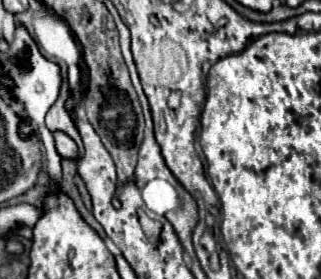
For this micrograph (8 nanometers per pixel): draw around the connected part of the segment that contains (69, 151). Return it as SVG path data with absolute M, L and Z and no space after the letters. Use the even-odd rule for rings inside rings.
M55 130L55 132L53 132L53 138L55 140L55 148L57 148L57 152L59 152L61 158L75 158L75 154L77 154L77 144L73 142L71 136L67 136L67 134L61 132L61 130Z

